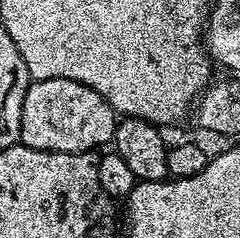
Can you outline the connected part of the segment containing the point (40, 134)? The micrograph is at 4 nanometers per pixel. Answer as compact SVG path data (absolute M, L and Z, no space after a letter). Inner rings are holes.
M69 78L36 80L27 85L21 106L19 143L33 150L95 152L114 141L116 123L116 112L97 90Z

